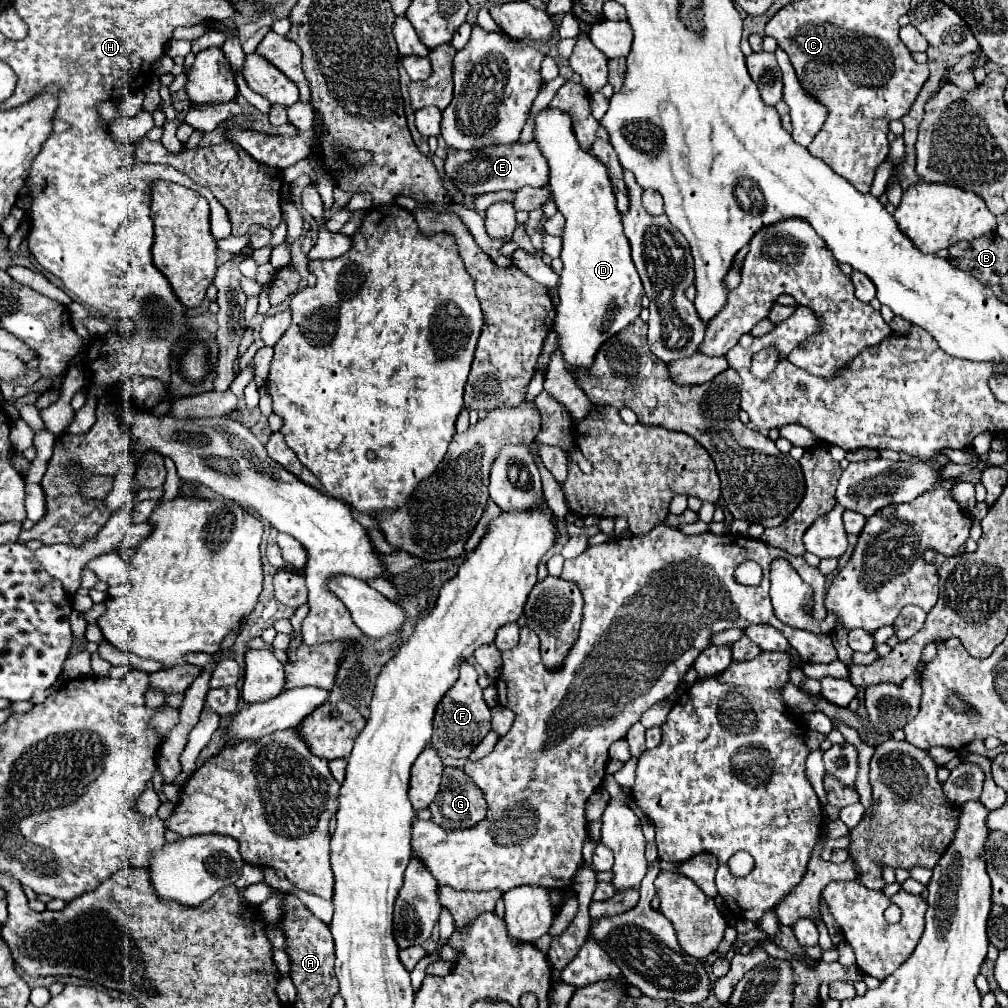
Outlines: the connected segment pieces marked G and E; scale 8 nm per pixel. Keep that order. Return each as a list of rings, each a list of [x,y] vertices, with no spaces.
[[[444,766],[440,792],[430,804],[432,820],[442,828],[470,828],[486,816],[486,800],[472,778],[458,766]]]
[[[532,140],[528,144],[494,144],[484,146],[480,150],[454,150],[448,148],[448,158],[444,162],[446,174],[450,180],[464,192],[472,196],[480,196],[486,192],[498,190],[520,190],[522,186],[548,186],[548,162],[542,156],[538,144]]]

